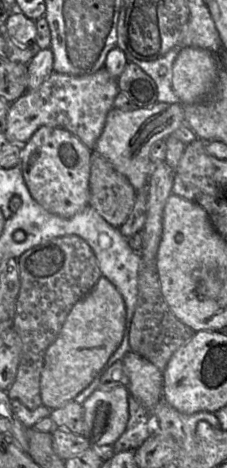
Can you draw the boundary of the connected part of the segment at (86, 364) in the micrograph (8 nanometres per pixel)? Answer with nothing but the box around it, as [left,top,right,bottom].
[41,276,126,409]

